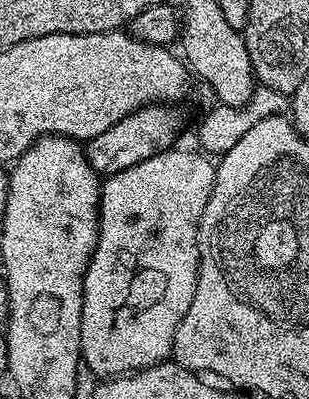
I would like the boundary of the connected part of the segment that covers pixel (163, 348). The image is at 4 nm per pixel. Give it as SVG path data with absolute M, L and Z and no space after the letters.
M170 149L147 161L139 161L139 165L131 165L131 169L123 169L119 173L108 176L101 184L101 224L97 230L97 244L87 265L87 273L83 281L83 309L81 310L81 358L84 366L88 367L94 376L128 375L166 362L173 354L175 329L179 329L179 321L183 321L187 309L191 309L191 301L197 288L197 269L201 265L201 250L197 247L197 222L203 217L203 209L207 209L207 201L211 197L211 189L217 173L214 160L208 154L197 149L177 150Z

